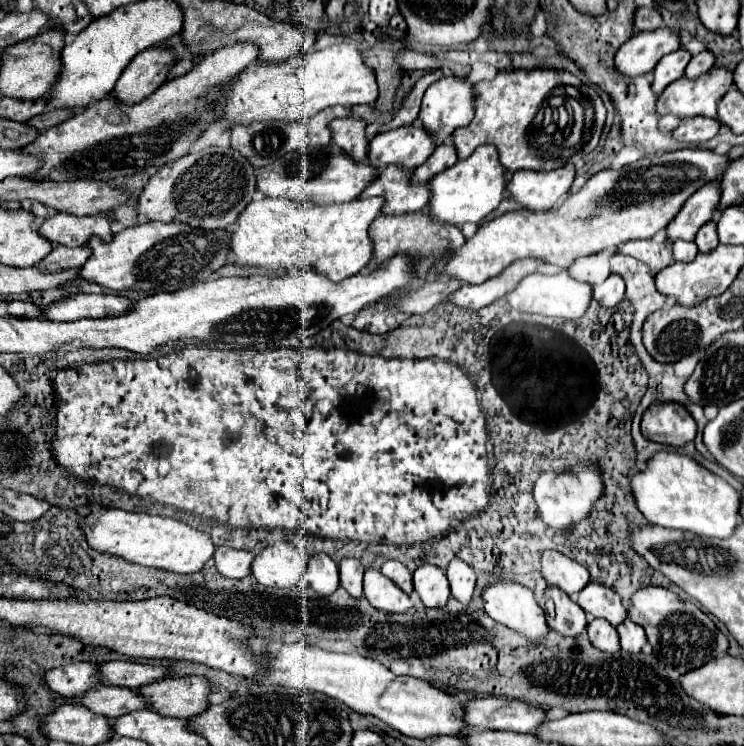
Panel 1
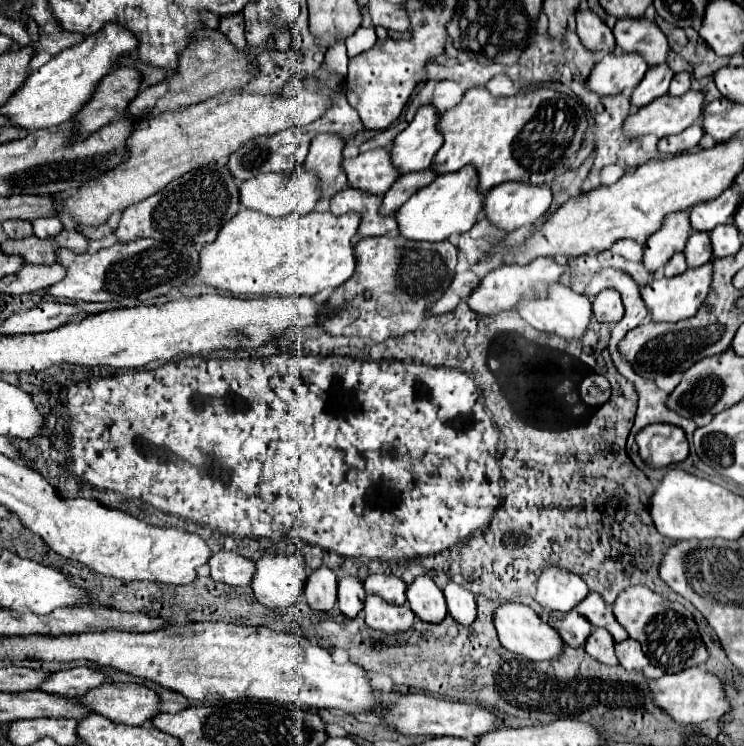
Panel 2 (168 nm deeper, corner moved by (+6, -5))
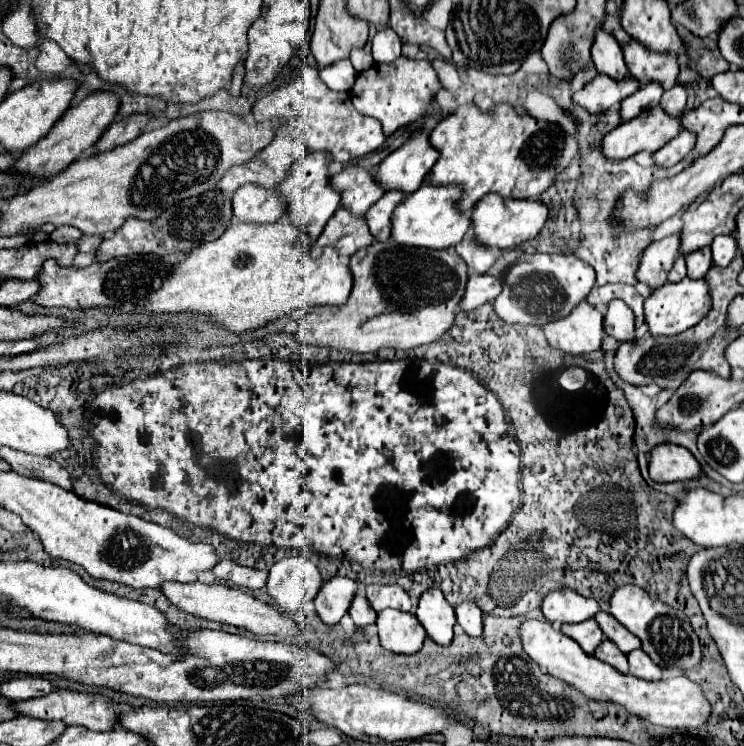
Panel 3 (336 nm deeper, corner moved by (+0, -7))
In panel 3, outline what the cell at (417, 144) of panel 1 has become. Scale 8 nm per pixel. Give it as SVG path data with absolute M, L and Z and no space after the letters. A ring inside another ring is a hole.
M348 165L332 175L332 187L340 191L340 203L342 207L348 207L352 215L364 215L370 205L384 195L384 189L374 181L374 175L358 165Z

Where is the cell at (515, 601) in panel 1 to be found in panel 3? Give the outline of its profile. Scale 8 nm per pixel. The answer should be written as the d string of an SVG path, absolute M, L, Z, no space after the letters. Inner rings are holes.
M528 619L520 625L520 639L524 645L524 651L540 665L542 671L548 675L562 679L564 683L576 687L582 695L588 695L588 699L596 701L610 701L622 705L628 713L650 721L652 725L662 727L700 727L708 721L712 713L712 705L704 697L698 683L692 683L688 677L672 677L672 679L660 679L660 681L644 681L634 675L620 675L614 671L614 667L608 667L606 663L598 661L596 657L588 657L580 645L574 643L574 639L568 639L558 625L552 625L548 621Z

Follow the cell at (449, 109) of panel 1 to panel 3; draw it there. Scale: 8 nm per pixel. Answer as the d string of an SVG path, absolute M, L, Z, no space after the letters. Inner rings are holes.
M422 133L418 139L408 139L398 151L390 153L374 173L374 179L380 181L384 191L402 191L406 195L414 193L426 173L438 159L438 151L430 145L428 133Z

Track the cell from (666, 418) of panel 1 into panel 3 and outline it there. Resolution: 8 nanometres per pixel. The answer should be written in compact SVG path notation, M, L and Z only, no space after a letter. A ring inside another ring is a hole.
M664 443L654 447L650 457L650 477L656 483L674 483L674 481L690 481L702 475L700 463L694 455L672 443Z

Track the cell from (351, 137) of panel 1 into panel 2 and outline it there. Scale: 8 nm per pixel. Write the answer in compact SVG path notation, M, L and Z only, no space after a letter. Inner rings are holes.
M320 133L312 139L304 165L306 169L318 173L324 197L334 197L334 193L346 187L348 179L342 169L342 149L344 139L336 133Z

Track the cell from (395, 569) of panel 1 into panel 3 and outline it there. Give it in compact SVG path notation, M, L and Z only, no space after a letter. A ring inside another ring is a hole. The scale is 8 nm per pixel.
M368 585L366 599L374 611L382 611L388 607L398 611L410 611L412 607L408 593L400 585Z

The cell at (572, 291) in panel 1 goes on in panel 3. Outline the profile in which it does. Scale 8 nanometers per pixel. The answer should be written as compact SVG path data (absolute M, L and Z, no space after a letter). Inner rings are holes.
M582 301L568 317L546 323L542 329L554 349L570 355L584 355L588 351L602 349L602 321L602 313Z

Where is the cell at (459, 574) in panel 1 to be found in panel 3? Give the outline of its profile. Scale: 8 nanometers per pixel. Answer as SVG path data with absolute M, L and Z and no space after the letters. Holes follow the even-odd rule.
M464 601L462 605L458 605L456 617L458 617L458 625L464 629L466 635L472 637L482 635L482 611L474 603Z

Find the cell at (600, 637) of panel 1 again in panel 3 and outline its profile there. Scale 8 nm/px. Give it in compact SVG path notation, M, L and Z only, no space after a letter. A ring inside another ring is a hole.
M604 639L598 645L594 657L600 659L600 661L604 661L604 663L608 663L608 665L612 665L616 671L620 671L624 675L628 673L628 659L626 659L626 655L610 639Z

